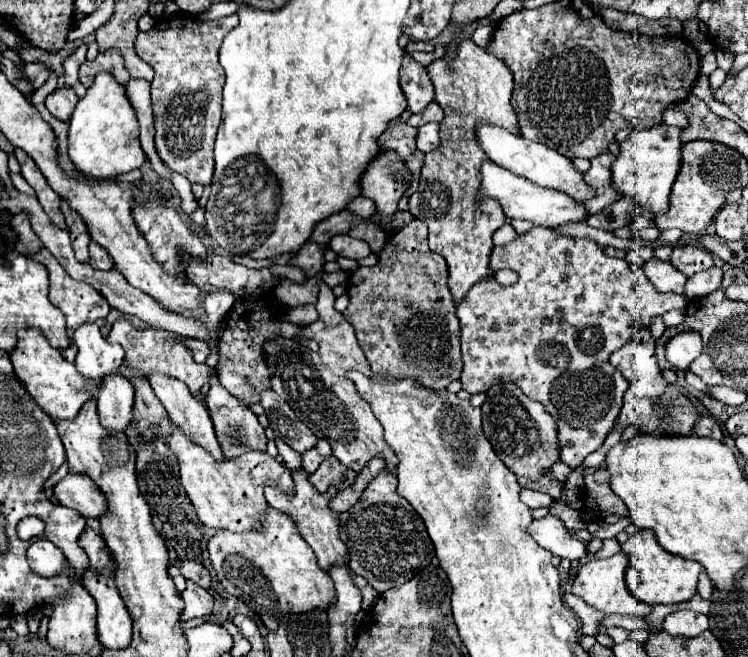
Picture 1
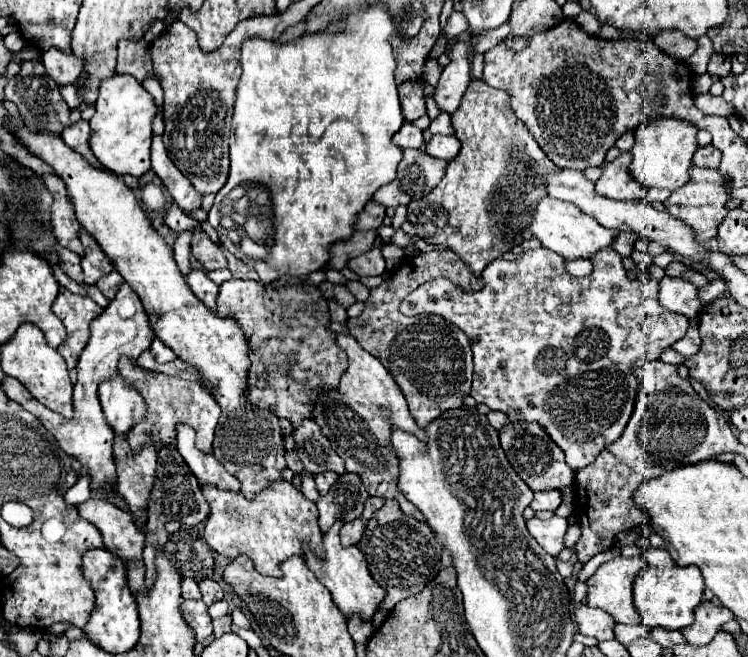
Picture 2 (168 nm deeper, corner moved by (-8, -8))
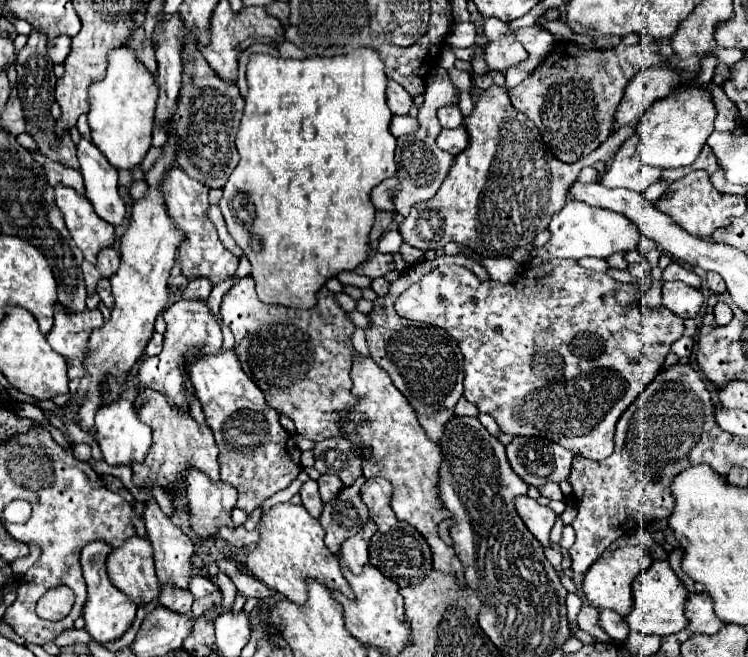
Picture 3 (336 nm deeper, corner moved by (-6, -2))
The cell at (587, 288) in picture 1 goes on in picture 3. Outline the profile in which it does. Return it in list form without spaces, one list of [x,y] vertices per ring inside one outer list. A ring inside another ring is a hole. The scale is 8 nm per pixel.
[[[545,260],[537,266],[527,266],[515,282],[501,284],[501,282],[479,282],[475,280],[475,274],[471,270],[455,265],[447,264],[437,266],[431,270],[425,278],[421,278],[417,284],[407,288],[397,300],[395,300],[395,310],[399,316],[409,318],[409,320],[419,320],[425,324],[441,326],[455,340],[459,342],[459,348],[465,356],[465,398],[473,402],[479,412],[489,412],[499,428],[511,436],[543,436],[549,438],[563,448],[571,450],[573,454],[591,458],[591,460],[603,460],[611,456],[615,442],[613,442],[613,432],[615,424],[621,418],[621,414],[627,410],[627,406],[641,394],[641,390],[657,376],[659,368],[663,368],[663,360],[671,348],[671,344],[683,336],[683,318],[675,316],[673,312],[667,312],[667,308],[657,306],[659,310],[649,310],[640,304],[641,294],[637,284],[623,284],[613,280],[607,272],[597,272],[597,270],[587,270],[579,266],[575,260]]]

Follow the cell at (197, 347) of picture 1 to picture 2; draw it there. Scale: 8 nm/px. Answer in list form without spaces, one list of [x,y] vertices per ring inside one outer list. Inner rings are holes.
[[[155,338],[155,340],[153,340],[153,344],[151,344],[151,354],[153,354],[155,362],[159,362],[159,364],[165,364],[165,362],[175,360],[173,350],[169,350],[169,348],[159,340],[159,338]]]

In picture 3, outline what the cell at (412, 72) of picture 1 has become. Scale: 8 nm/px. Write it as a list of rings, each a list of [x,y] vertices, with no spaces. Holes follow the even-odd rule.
[[[389,80],[387,82],[387,104],[393,114],[405,116],[405,114],[409,114],[411,106],[413,106],[413,98],[401,84]]]

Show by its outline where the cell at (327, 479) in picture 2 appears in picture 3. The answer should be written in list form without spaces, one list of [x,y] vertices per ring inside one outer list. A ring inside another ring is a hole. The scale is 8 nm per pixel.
[[[321,474],[319,482],[319,494],[323,498],[323,502],[329,502],[333,496],[337,496],[337,492],[341,490],[343,482],[337,476],[329,476],[329,474]]]

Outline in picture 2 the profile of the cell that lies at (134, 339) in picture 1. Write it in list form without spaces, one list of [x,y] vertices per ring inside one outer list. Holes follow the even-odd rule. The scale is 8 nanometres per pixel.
[[[121,358],[119,372],[121,372],[121,378],[145,398],[147,410],[149,410],[149,416],[145,418],[145,422],[135,425],[127,435],[129,445],[134,453],[138,453],[141,446],[149,443],[147,436],[151,436],[151,444],[155,446],[157,452],[161,450],[161,446],[175,444],[177,426],[179,424],[187,424],[197,434],[197,448],[201,452],[205,452],[205,454],[211,454],[213,432],[215,432],[219,414],[221,414],[221,408],[217,406],[213,396],[201,384],[197,384],[197,382],[183,382],[183,380],[167,376],[163,372],[153,376],[153,372],[149,372],[145,368],[139,368],[137,364],[129,364],[127,358]]]

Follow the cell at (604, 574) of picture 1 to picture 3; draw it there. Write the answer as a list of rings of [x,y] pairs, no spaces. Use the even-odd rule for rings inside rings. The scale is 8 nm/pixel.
[[[623,546],[615,552],[603,552],[603,556],[599,556],[599,560],[595,560],[595,564],[591,564],[589,572],[583,578],[583,590],[585,590],[587,600],[597,608],[615,610],[621,616],[627,616],[633,608],[631,584],[651,562],[653,562],[653,558],[651,558],[649,550],[643,546]]]

